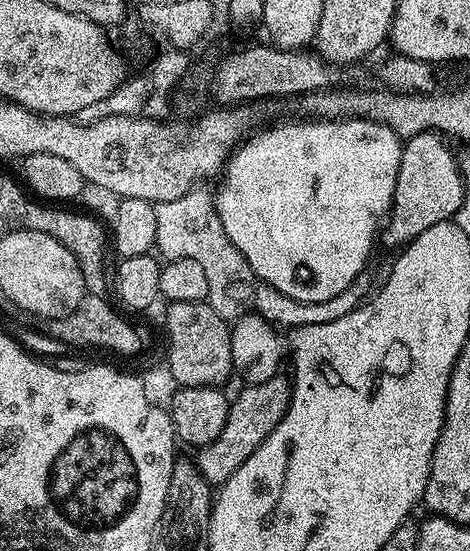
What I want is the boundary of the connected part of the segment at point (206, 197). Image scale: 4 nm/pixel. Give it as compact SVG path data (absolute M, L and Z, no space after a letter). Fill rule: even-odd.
M194 186L174 201L162 201L155 204L154 221L158 221L155 250L165 260L189 259L198 261L198 265L206 269L206 285L208 286L206 301L212 306L214 313L218 313L223 319L229 321L235 321L242 315L255 313L277 328L295 329L302 325L334 321L350 313L369 298L373 287L371 270L368 269L358 276L351 287L342 289L338 297L330 297L330 301L317 303L294 301L294 297L286 297L286 293L278 293L278 289L266 285L254 273L254 269L250 269L246 257L242 257L242 253L233 245L230 237L226 237L226 229L222 229L222 221L216 212L213 192L207 191L204 187L207 186Z

